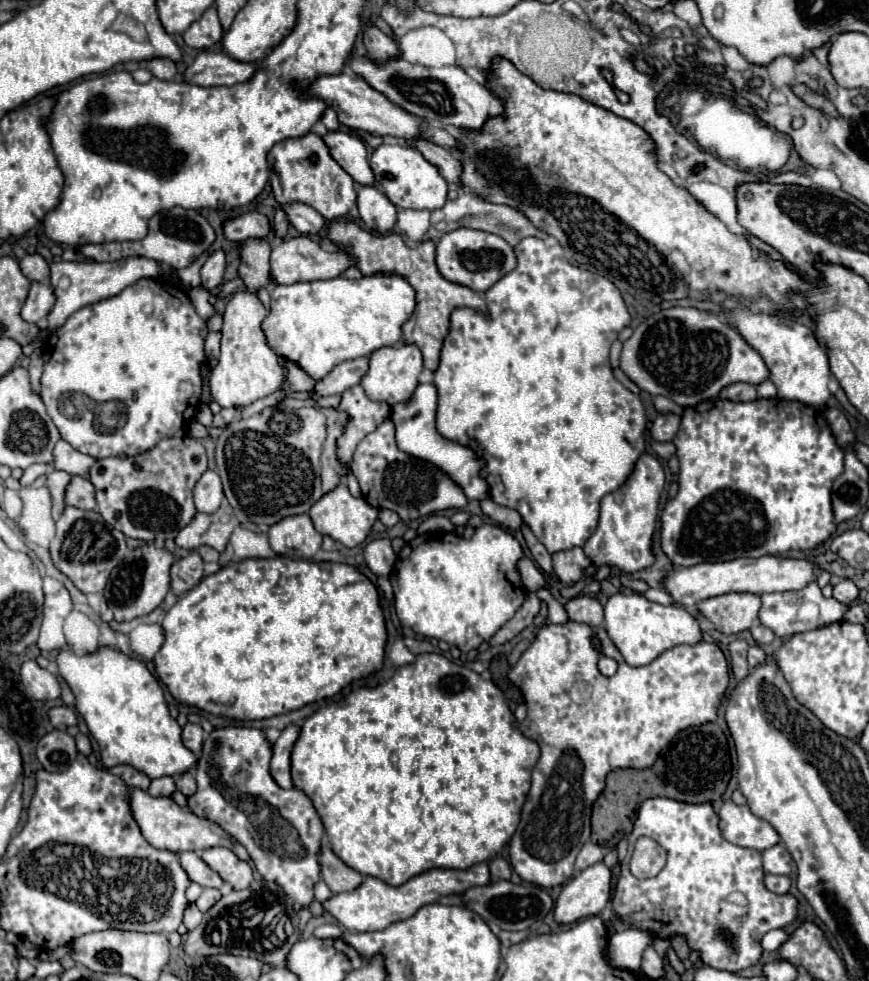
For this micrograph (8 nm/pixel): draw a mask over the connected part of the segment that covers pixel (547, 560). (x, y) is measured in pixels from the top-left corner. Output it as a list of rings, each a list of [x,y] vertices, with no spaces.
[[[524,524],[522,526],[522,534],[524,534],[524,538],[526,538],[526,544],[528,544],[528,548],[530,548],[530,552],[532,552],[532,558],[536,560],[536,564],[540,566],[540,570],[542,572],[546,572],[554,582],[560,582],[558,578],[556,578],[556,574],[554,574],[554,570],[552,570],[552,554],[538,542],[538,538],[530,532],[530,528]]]

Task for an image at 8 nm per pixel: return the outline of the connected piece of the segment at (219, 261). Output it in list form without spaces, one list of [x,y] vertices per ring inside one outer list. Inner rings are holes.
[[[216,250],[208,256],[208,260],[204,262],[204,266],[200,268],[200,278],[202,278],[202,286],[204,288],[216,288],[222,284],[222,276],[224,276],[224,268],[226,268],[226,258],[222,250]]]

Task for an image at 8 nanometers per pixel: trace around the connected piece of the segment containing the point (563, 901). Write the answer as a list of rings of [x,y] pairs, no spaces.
[[[602,862],[588,866],[576,874],[560,892],[554,904],[554,920],[558,924],[574,924],[576,920],[596,916],[610,900],[610,868]]]

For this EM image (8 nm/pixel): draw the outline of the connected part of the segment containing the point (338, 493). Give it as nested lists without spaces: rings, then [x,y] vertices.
[[[340,484],[340,486],[336,486],[336,490],[324,494],[312,506],[312,510],[308,510],[308,516],[312,518],[312,524],[314,524],[314,528],[320,534],[328,534],[334,540],[342,542],[344,546],[352,548],[352,546],[356,546],[356,544],[360,544],[360,542],[366,540],[366,536],[368,536],[374,520],[378,518],[378,510],[372,508],[364,498],[354,498],[348,492],[348,486],[346,484]]]

